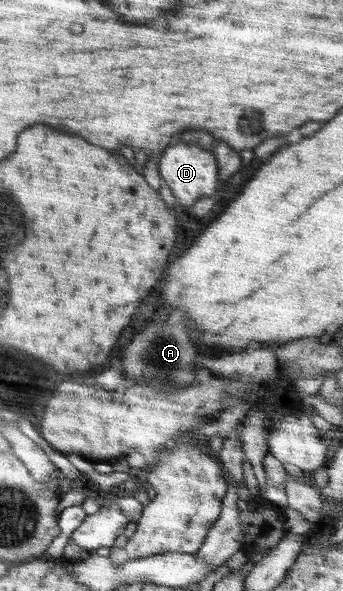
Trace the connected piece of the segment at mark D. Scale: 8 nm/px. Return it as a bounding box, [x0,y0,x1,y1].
[159,144,219,210]

